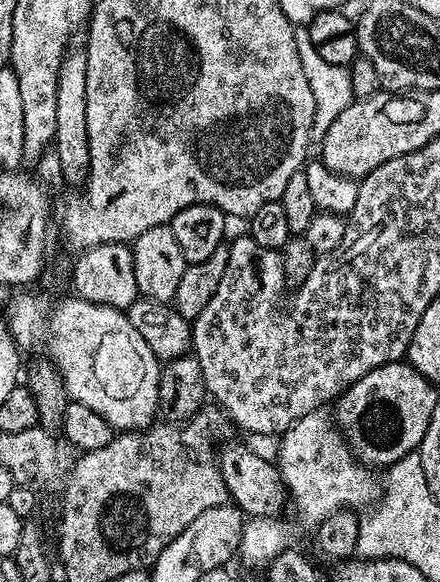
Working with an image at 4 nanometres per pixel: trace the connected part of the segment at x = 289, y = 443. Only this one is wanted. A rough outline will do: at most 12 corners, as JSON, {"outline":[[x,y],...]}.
{"outline":[[315,410],[280,436],[288,498],[310,525],[378,498],[374,472]]}

